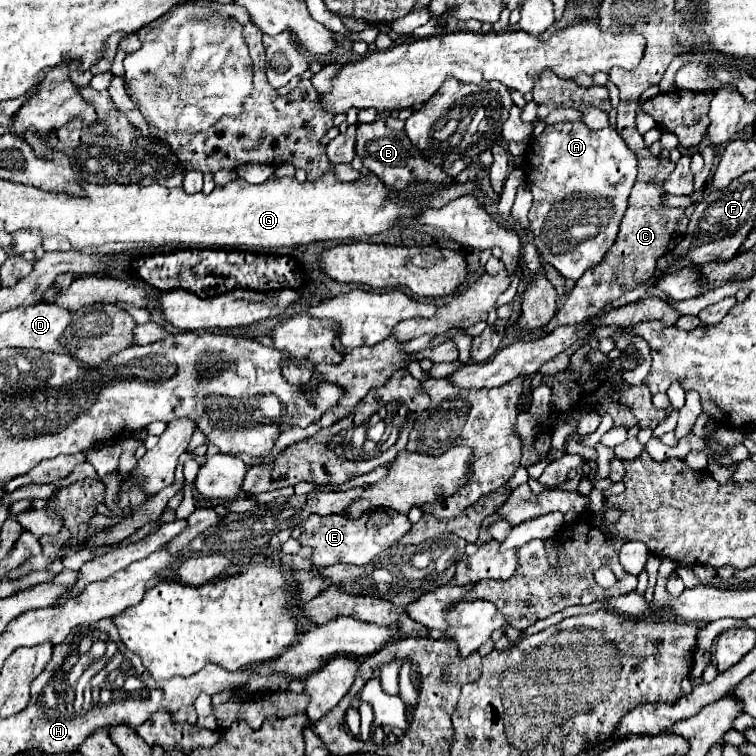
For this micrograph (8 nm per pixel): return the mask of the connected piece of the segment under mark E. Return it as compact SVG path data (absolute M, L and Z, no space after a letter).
M372 509L372 513L364 513L360 519L350 519L346 513L328 517L312 515L292 529L292 537L298 539L302 545L310 545L314 549L312 563L316 567L328 567L334 563L366 565L382 551L396 545L410 527L412 525L408 517L402 513L396 513L392 509Z

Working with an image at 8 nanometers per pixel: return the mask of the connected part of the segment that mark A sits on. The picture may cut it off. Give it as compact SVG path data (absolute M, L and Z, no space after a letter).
M582 121L578 123L554 123L548 125L528 147L526 151L526 169L528 169L528 187L534 195L534 205L530 209L530 231L534 235L534 245L542 259L558 269L566 279L578 281L584 271L592 265L598 265L608 249L616 241L624 209L628 207L628 195L636 181L636 155L624 145L624 139L616 129L590 129Z

